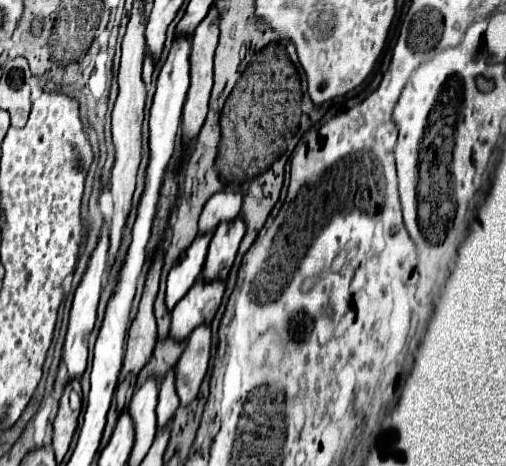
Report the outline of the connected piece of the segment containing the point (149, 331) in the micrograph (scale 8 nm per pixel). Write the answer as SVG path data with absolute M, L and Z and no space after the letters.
M157 251L149 271L147 271L147 279L145 279L145 291L143 291L143 297L141 297L141 303L139 303L139 309L137 309L137 315L129 327L129 337L127 337L127 349L125 349L125 359L123 359L123 369L121 369L121 375L119 375L119 387L123 383L127 383L127 387L121 389L119 399L117 399L117 411L125 409L131 401L131 395L133 395L133 389L135 389L135 379L137 379L137 373L141 371L141 367L149 361L151 353L153 353L153 347L155 347L155 339L157 339L157 327L155 327L155 317L153 317L153 301L155 301L155 295L157 295L157 289L159 289L159 275L161 275L161 265L163 265L163 251Z

